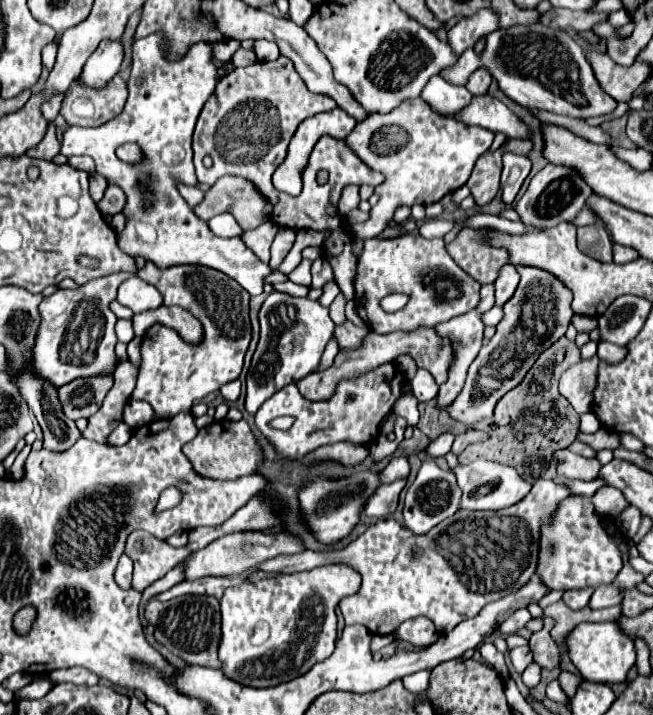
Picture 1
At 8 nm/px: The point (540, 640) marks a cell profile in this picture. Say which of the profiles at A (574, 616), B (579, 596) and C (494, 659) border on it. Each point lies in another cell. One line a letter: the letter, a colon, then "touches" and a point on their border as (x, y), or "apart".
A: touches (552, 628)
B: apart
C: apart

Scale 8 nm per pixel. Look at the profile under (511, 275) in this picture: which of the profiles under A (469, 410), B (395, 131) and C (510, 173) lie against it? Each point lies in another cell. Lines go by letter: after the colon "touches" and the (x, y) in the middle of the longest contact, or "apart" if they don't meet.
A: touches (516, 286)
B: apart
C: apart

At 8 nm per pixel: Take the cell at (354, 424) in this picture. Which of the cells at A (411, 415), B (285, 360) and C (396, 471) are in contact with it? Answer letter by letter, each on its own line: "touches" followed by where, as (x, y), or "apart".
A: touches (395, 401)
B: touches (272, 395)
C: apart

